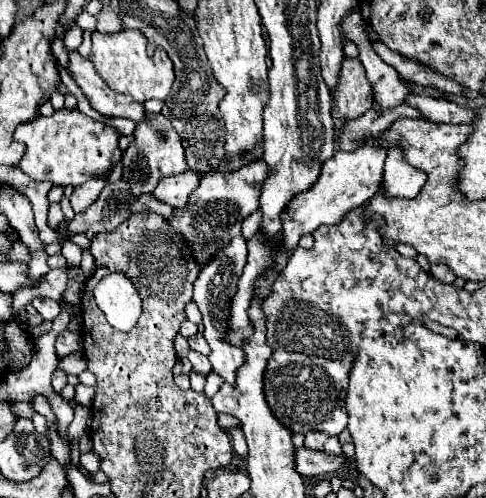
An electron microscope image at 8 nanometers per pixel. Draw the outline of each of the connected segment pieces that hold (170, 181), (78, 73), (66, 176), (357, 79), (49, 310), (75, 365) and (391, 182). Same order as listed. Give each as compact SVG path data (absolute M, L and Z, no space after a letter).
M183 171L181 175L161 179L161 183L153 191L153 197L171 207L185 207L189 193L197 185L199 185L199 175L193 175L193 171Z
M67 51L69 55L69 71L75 79L75 83L81 87L85 97L89 99L91 107L99 111L101 115L117 115L127 117L139 123L145 117L145 109L141 103L135 103L131 97L115 93L107 87L107 83L97 75L93 63L85 57L81 57L77 51Z
M59 109L51 117L37 115L33 121L17 127L15 139L27 147L19 167L35 181L49 181L61 187L77 187L93 177L107 175L123 155L117 145L119 133L101 121L93 121L79 109Z
M347 57L339 75L339 87L331 111L333 117L355 119L363 115L373 105L371 93L373 91L369 91L369 79L365 79L365 67L361 67L361 61L357 57Z
M39 299L39 301L33 301L35 309L41 313L41 317L45 321L53 321L57 315L59 315L59 303L53 301L53 299Z
M73 353L73 355L67 355L65 359L59 361L59 367L67 373L67 375L79 375L83 373L87 367L85 367L85 357L83 353Z
M389 149L385 159L385 175L383 175L383 187L387 189L387 195L411 199L421 191L425 181L427 175L405 163L401 151Z

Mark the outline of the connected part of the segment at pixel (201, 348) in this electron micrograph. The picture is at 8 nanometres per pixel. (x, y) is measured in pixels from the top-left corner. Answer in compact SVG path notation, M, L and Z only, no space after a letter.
M195 333L195 335L187 337L187 341L189 341L191 349L195 349L195 351L199 351L203 355L209 355L209 345L207 345L207 341L205 341L205 337L201 333Z

